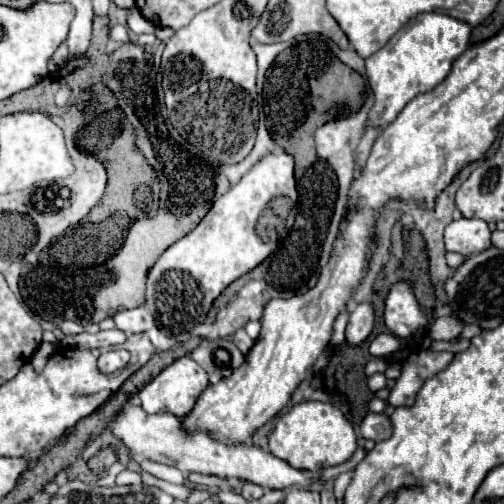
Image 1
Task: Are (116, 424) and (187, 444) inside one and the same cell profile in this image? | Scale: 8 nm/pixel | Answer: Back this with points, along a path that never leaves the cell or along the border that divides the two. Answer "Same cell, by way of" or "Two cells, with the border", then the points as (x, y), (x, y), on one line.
Same cell, by way of (170, 448)

